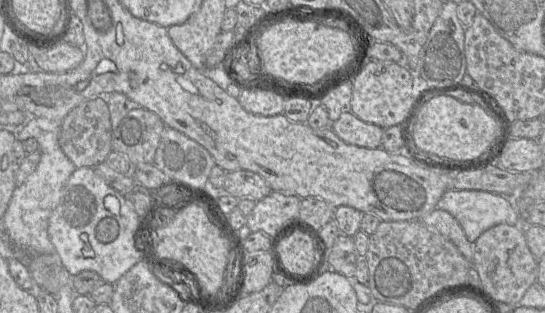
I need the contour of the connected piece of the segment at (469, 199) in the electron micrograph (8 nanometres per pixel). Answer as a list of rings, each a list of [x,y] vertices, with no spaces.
[[[448,190],[437,202],[436,208],[450,213],[459,222],[467,239],[472,243],[475,243],[482,233],[496,225],[521,224],[516,200],[487,191]]]

